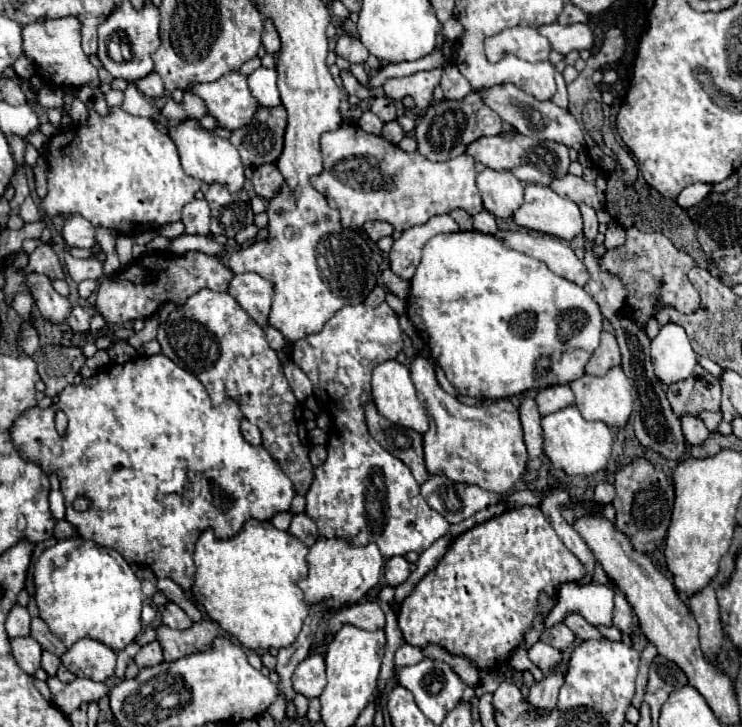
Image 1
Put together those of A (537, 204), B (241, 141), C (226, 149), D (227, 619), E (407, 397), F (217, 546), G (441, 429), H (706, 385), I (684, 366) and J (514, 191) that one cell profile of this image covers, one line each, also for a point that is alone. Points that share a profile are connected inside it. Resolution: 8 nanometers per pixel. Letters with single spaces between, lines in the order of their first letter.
A
B
C
D F
E
G
H
I
J

